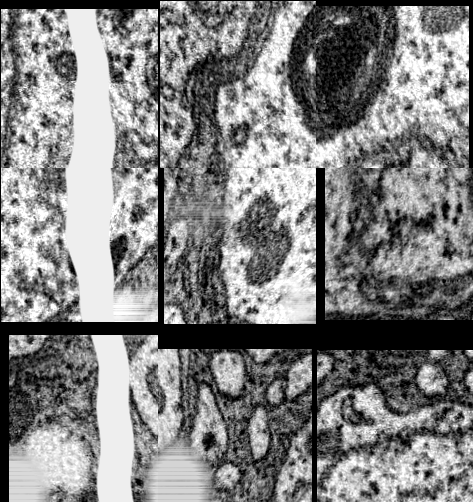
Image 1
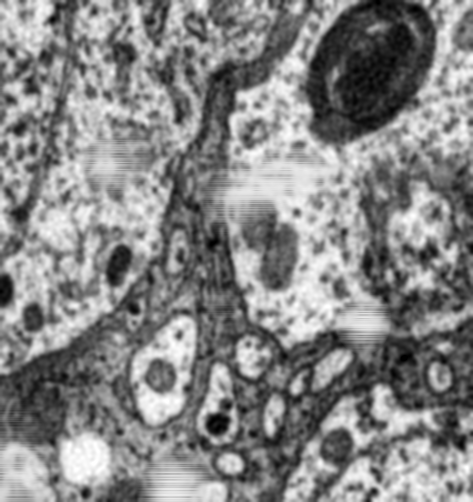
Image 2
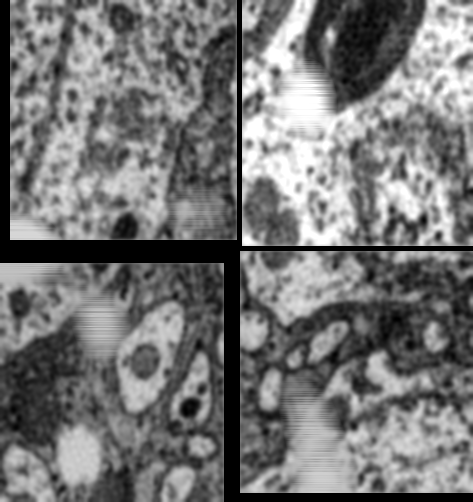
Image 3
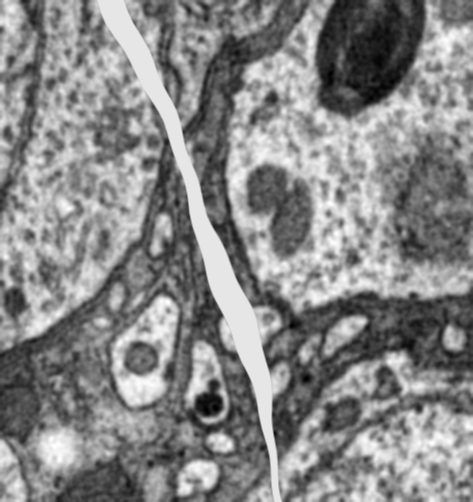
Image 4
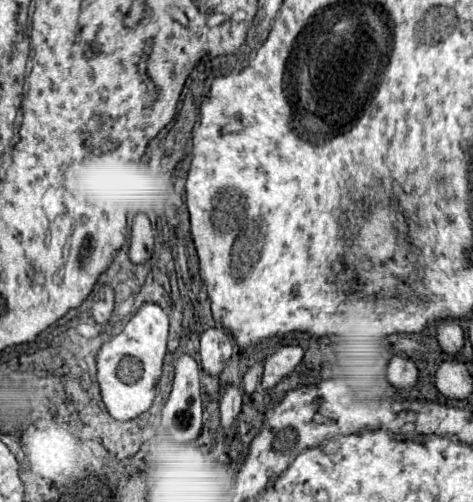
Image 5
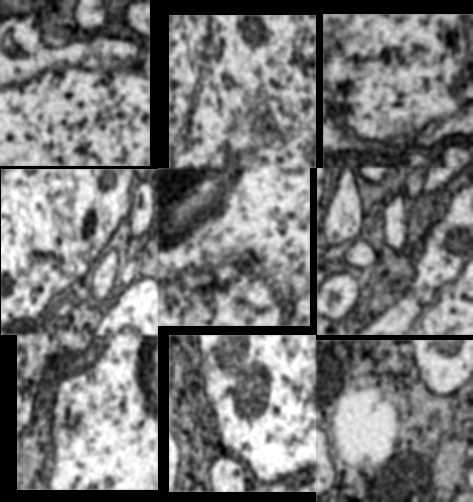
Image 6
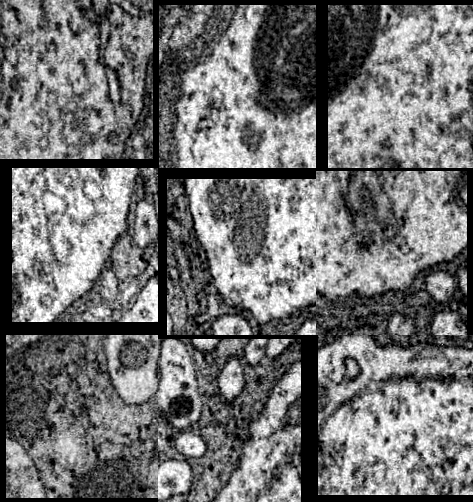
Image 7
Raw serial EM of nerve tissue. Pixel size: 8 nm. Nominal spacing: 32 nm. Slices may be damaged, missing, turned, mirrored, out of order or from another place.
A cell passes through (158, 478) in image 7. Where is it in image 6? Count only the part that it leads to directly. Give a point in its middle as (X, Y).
(337, 296)

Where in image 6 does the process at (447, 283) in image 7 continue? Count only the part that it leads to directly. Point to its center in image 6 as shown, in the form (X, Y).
(456, 158)

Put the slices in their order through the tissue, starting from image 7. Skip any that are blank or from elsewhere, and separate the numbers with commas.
7, 4, 5, 2, 3, 1, 6

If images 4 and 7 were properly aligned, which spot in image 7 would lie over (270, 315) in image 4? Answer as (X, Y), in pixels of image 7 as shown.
(238, 327)

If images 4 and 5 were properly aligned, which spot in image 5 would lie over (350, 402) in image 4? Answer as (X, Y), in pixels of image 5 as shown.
(290, 426)

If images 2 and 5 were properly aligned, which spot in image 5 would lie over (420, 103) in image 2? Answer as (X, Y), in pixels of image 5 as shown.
(380, 107)

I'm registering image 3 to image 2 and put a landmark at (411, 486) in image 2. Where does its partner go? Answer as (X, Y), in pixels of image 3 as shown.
(406, 449)

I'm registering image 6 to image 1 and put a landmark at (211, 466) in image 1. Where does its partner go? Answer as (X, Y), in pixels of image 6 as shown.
(344, 240)

